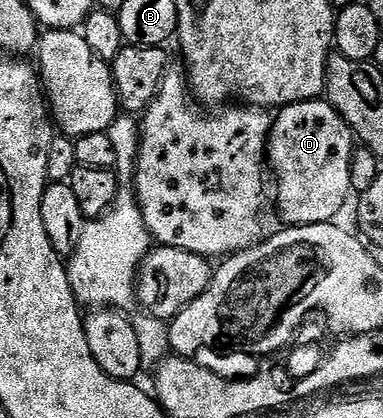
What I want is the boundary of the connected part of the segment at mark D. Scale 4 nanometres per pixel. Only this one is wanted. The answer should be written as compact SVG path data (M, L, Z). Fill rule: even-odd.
M311 98L308 102L279 107L272 133L268 135L266 161L277 175L288 174L284 206L282 202L282 214L288 226L331 222L347 204L354 183L352 142L351 128L327 100Z

